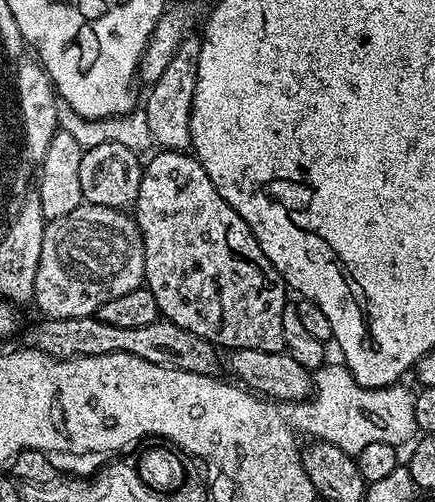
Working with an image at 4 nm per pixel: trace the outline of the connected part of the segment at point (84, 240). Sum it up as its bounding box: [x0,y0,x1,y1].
[34,203,144,318]

